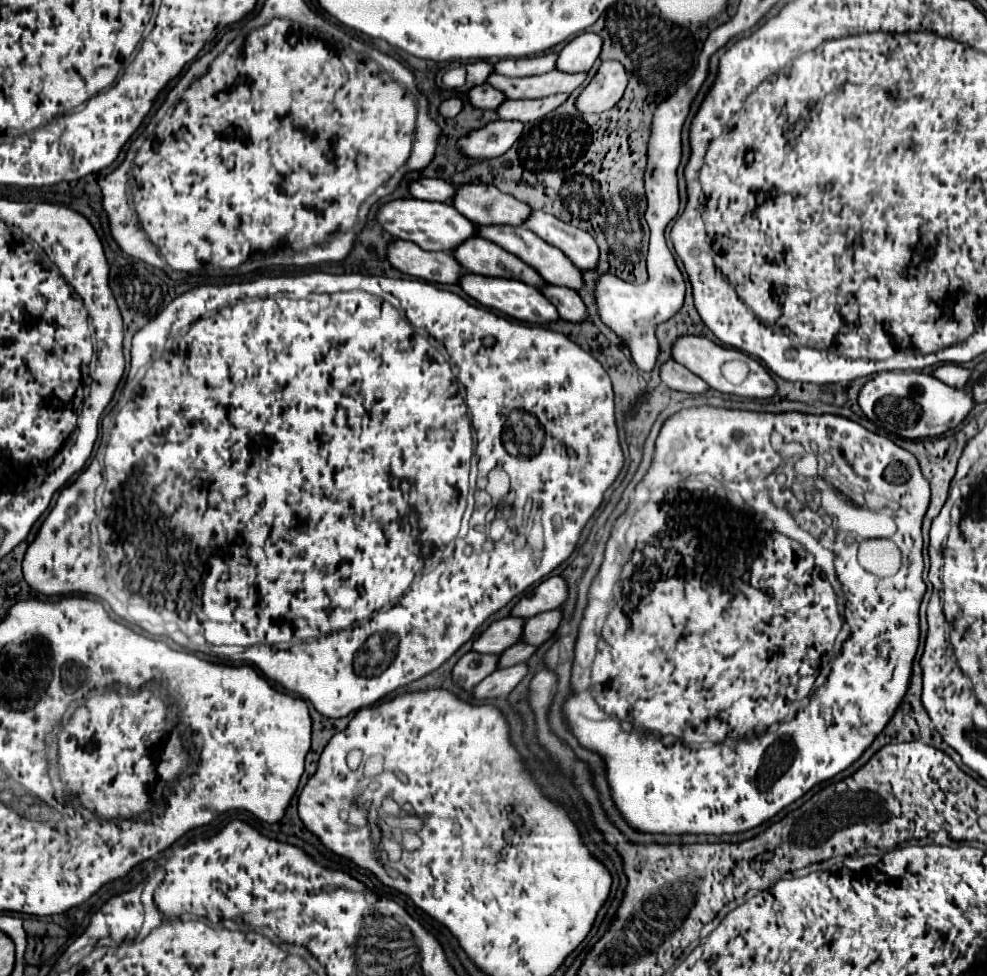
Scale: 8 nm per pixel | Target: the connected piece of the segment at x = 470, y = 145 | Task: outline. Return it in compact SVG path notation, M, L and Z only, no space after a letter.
M497 120L489 122L481 130L473 130L469 136L459 140L459 148L469 158L497 158L505 154L523 132L519 120Z

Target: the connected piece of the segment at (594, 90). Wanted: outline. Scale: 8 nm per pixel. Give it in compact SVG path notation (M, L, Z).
M607 60L601 64L589 86L577 98L579 112L605 112L611 110L623 96L629 76L621 62Z

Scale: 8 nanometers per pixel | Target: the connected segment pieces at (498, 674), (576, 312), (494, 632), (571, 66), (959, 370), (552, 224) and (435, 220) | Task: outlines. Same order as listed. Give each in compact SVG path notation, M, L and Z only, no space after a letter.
M527 662L515 664L511 668L499 668L491 676L487 676L479 686L475 686L473 694L475 698L497 698L497 696L507 696L527 674L529 666Z
M549 284L549 286L545 286L545 288L541 290L541 294L543 294L545 298L549 298L551 304L555 304L555 308L559 310L559 314L561 314L563 320L573 322L573 324L581 324L581 322L589 320L587 306L583 304L581 296L579 296L575 290Z
M503 618L493 622L475 642L473 650L477 652L491 652L491 654L503 654L503 650L515 646L521 640L523 634L523 618Z
M585 32L565 44L559 52L557 68L563 72L589 72L601 52L601 38L597 34Z
M943 364L933 372L933 376L951 388L965 388L965 384L971 378L971 370L957 364Z
M541 210L533 212L525 222L529 230L533 230L539 238L559 248L579 270L595 270L599 264L599 248L597 242L583 230L561 222L559 218L545 214Z
M403 198L403 200L393 200L385 206L381 206L377 214L379 224L393 234L395 238L415 242L423 250L455 250L459 242L465 242L467 238L473 238L479 234L479 226L475 226L471 220L463 218L455 210L453 204L443 204L443 202L423 202L417 198Z

